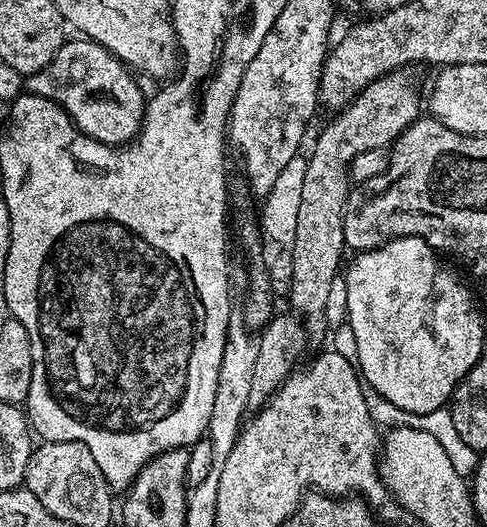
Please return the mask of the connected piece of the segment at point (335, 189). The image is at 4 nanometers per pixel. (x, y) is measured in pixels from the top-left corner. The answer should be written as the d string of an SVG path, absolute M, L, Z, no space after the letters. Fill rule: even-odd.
M405 69L385 74L364 87L350 101L345 110L334 118L318 134L314 151L306 158L304 188L300 191L300 212L296 219L296 240L289 247L292 256L292 288L288 295L289 309L297 314L306 327L307 339L322 338L328 334L324 307L328 292L336 289L334 277L339 277L343 265L344 228L342 211L346 208L346 196L352 189L351 166L360 152L372 148L389 147L420 117L424 102L418 99L418 86Z

